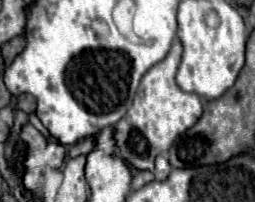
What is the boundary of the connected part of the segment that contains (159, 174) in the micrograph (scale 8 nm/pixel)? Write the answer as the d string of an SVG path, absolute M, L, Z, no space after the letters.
M158 156L156 158L156 168L154 168L154 176L158 178L158 180L166 180L166 176L170 174L170 164L168 164L168 160L164 158L164 156Z

